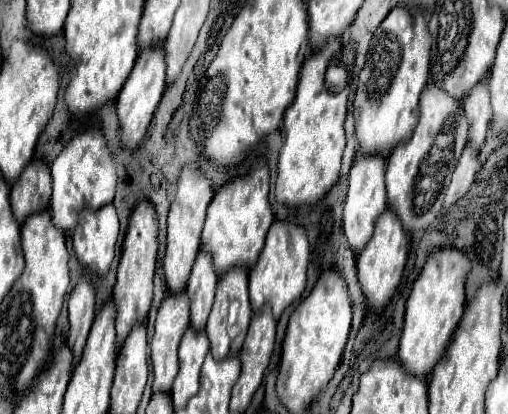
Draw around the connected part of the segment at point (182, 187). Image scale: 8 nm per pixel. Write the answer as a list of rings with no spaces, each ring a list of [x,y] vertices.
[[[185,166],[181,176],[179,176],[177,194],[175,194],[173,204],[171,204],[169,220],[167,220],[167,254],[163,260],[163,268],[165,268],[167,288],[171,294],[185,290],[195,256],[201,248],[201,230],[205,224],[205,212],[207,212],[211,198],[213,198],[213,188],[211,188],[209,180],[193,166]]]

